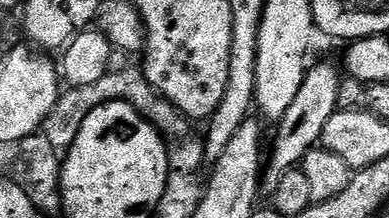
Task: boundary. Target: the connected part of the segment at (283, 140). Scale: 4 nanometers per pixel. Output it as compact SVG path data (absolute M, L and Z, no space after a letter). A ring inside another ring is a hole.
M315 62L308 66L305 77L301 81L301 90L293 100L293 105L289 105L285 117L279 120L277 124L279 132L275 135L275 144L272 147L270 144L269 147L269 158L266 160L265 170L261 176L262 186L268 192L273 193L281 177L285 177L285 173L296 170L302 164L304 157L322 140L325 121L329 121L329 117L333 117L333 113L339 110L337 89L341 71L338 66L336 67L331 63Z

